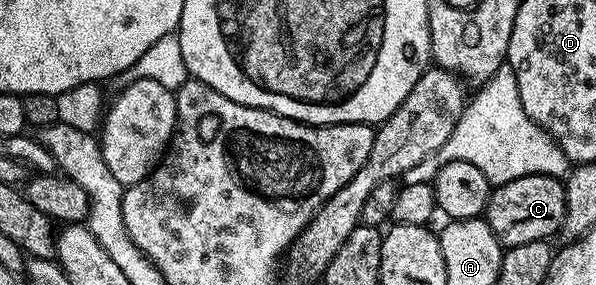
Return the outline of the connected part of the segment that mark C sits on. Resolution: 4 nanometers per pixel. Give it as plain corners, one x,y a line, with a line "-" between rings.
545,174
522,176
518,180
510,180
495,187
489,193
486,221
501,247
511,248
531,242
543,242
551,239
551,234
561,233
567,203
568,191
561,179

